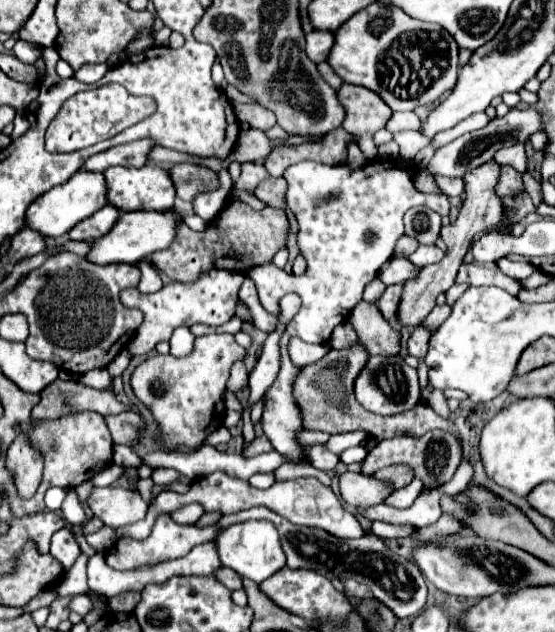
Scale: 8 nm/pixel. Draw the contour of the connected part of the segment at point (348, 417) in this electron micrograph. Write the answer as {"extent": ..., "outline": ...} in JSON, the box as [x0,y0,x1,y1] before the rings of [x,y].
{"extent":[292,342,454,442],"outline":[[[356,342],[354,346],[342,350],[330,348],[322,360],[300,368],[292,394],[296,398],[296,404],[300,406],[300,414],[304,414],[304,430],[320,430],[328,434],[364,430],[370,436],[376,436],[376,440],[380,442],[386,438],[408,436],[408,434],[416,438],[432,428],[454,428],[448,420],[440,418],[426,402],[420,402],[416,408],[396,416],[376,416],[370,410],[364,410],[364,406],[358,406],[354,396],[354,382],[356,382],[356,374],[364,370],[364,362],[368,362],[368,358],[370,354],[366,346]]]}

